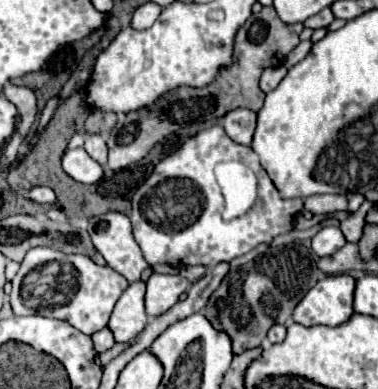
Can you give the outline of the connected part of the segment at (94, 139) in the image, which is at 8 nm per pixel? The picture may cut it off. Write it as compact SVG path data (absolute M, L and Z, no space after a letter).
M87 134L85 136L85 150L91 158L95 158L99 164L105 166L107 162L107 144L101 134Z

